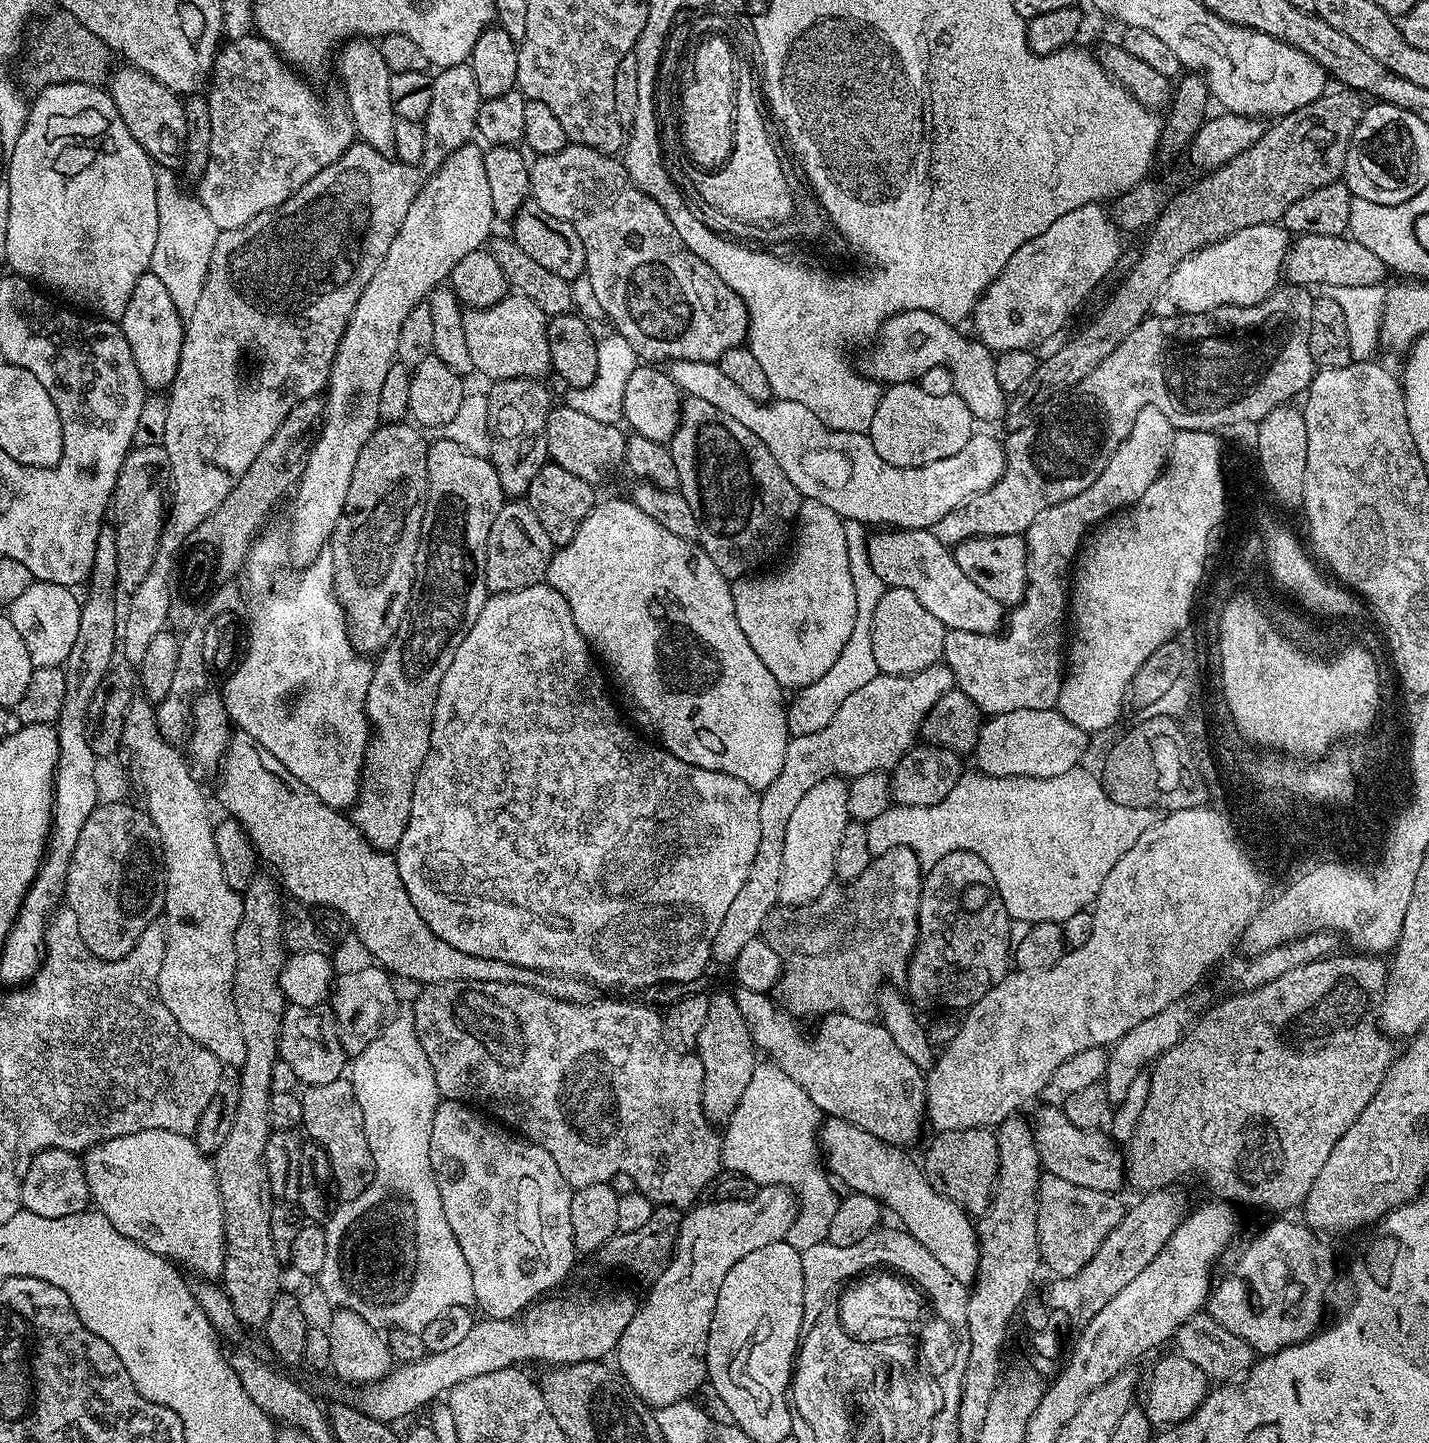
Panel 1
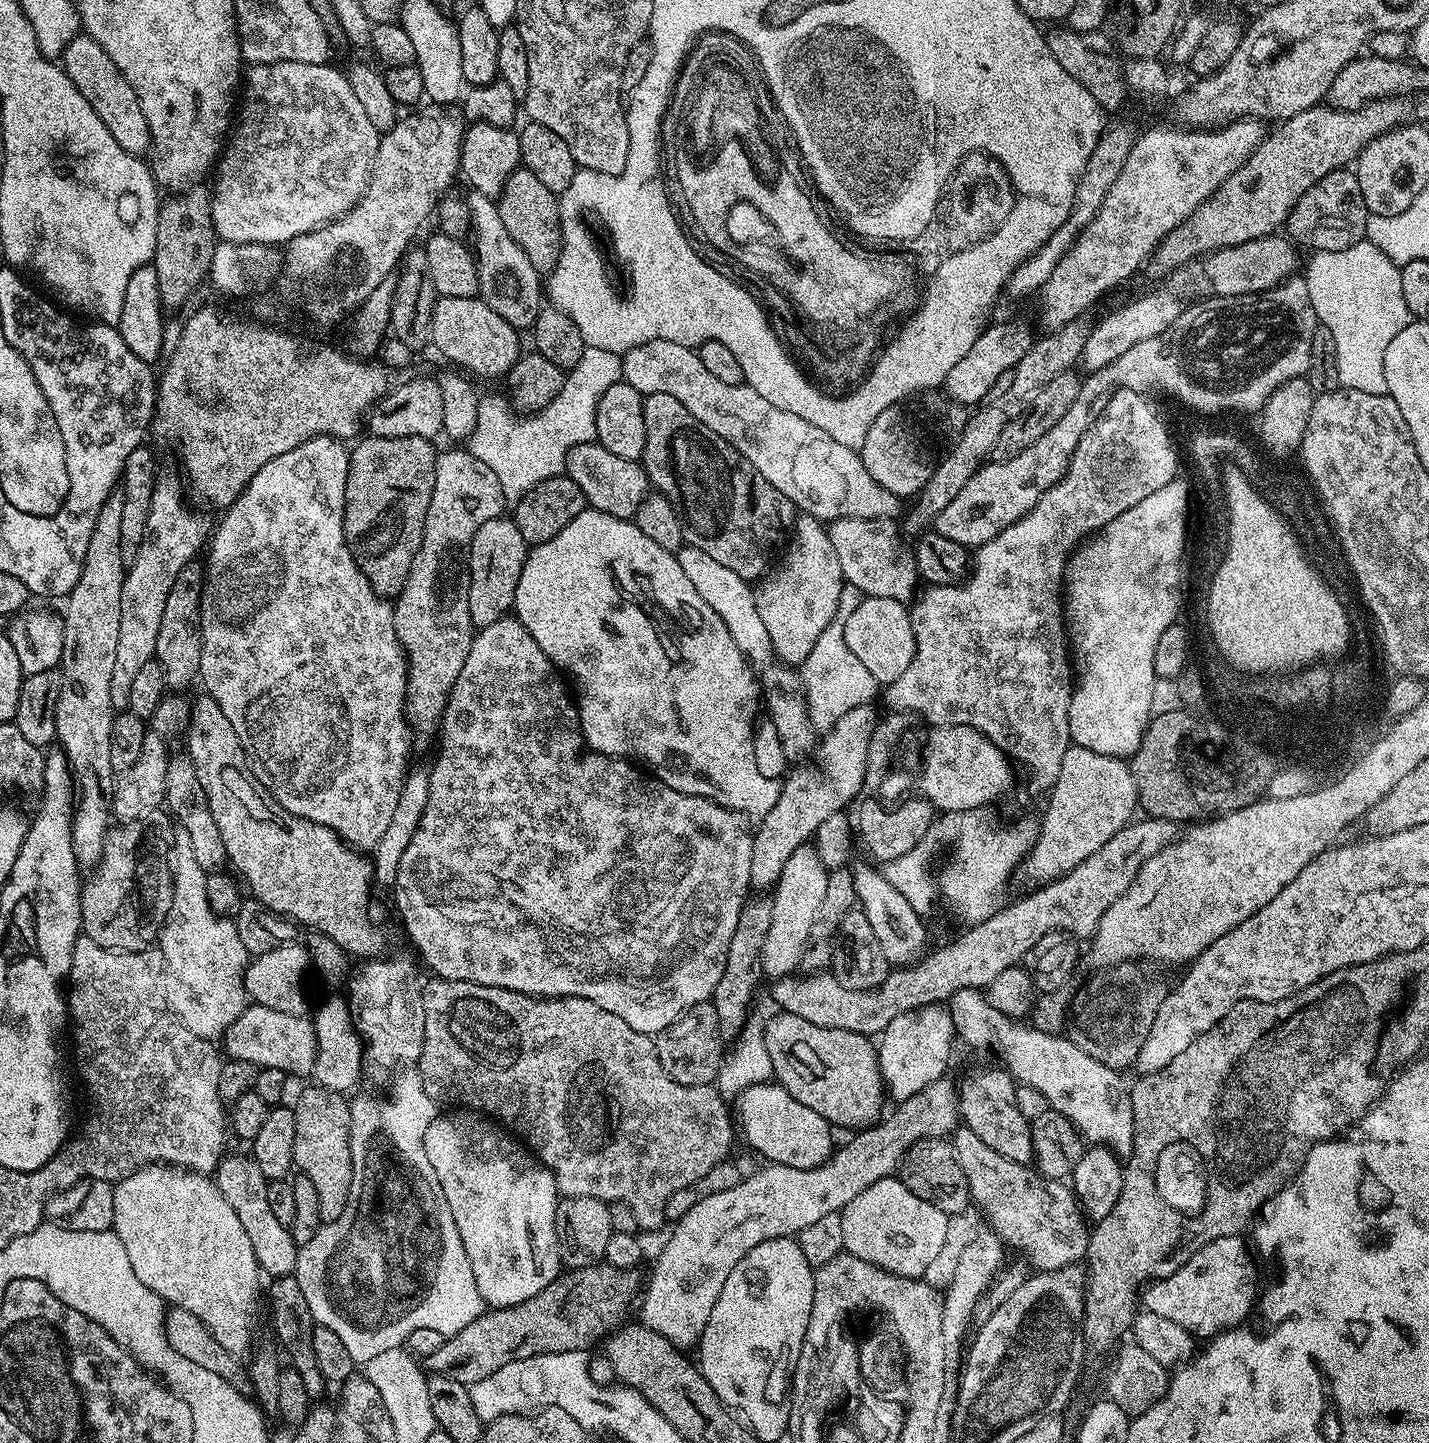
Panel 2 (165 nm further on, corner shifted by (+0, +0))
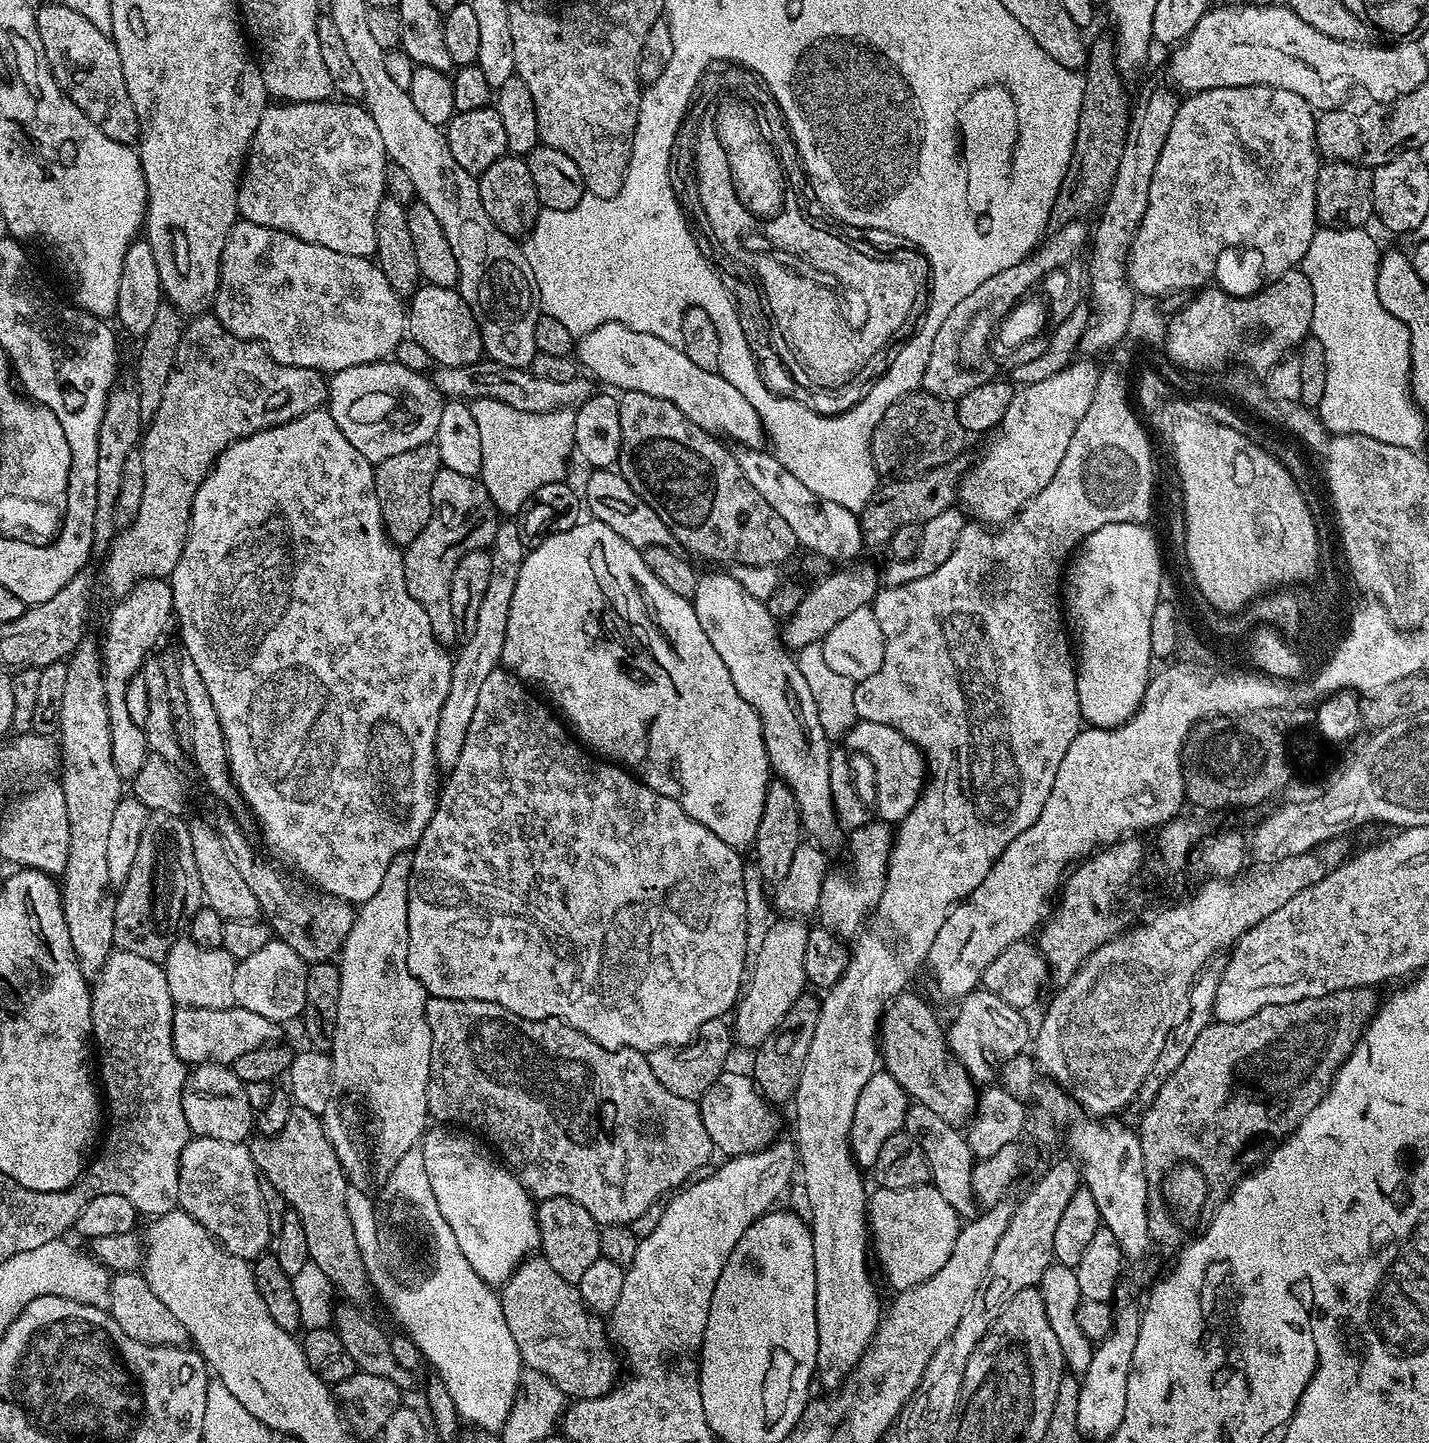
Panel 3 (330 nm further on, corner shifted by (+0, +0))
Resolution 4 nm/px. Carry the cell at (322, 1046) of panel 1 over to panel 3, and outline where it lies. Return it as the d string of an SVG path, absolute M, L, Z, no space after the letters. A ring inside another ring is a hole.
M177 1007L172 1014L172 1041L178 1058L189 1066L197 1064L226 1064L231 1066L242 1054L249 1050L258 1050L260 1046L275 1044L281 1039L281 1025L270 1018L262 1018L262 1014L254 1014L245 1008L230 1007L222 1010L206 1010L205 1008Z

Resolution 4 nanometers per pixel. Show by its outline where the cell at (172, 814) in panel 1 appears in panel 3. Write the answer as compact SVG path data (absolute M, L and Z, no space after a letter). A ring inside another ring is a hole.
M177 938L168 952L168 959L162 964L173 1005L206 1010L233 1007L236 1002L234 970L237 963L223 948L204 948L201 944L195 944L191 938Z

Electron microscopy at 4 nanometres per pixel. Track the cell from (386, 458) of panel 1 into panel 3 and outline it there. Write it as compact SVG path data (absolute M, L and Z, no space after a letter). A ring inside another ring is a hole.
M435 442L414 446L414 450L406 450L403 454L394 454L394 458L386 458L375 465L376 489L378 490L378 506L382 510L382 522L388 539L397 546L407 546L426 530L426 522L430 522L432 513L432 487L434 478L441 470L440 455Z

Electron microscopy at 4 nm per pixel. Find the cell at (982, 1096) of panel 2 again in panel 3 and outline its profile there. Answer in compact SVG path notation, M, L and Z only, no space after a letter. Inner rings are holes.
M905 990L884 1010L878 1033L878 1056L883 1071L889 1072L915 1103L926 1106L957 1126L969 1123L977 1111L978 1089L968 1071L948 1050L945 1025L936 1021L932 1008L912 990Z

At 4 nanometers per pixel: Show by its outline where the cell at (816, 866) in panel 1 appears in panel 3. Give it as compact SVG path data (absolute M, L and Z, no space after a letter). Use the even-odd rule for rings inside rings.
M780 918L761 938L760 948L755 949L758 966L754 966L754 974L747 981L734 1009L734 1040L737 1045L745 1044L749 1050L755 1049L779 1026L782 1018L786 1018L796 999L805 995L804 959L808 930L809 925L803 919Z

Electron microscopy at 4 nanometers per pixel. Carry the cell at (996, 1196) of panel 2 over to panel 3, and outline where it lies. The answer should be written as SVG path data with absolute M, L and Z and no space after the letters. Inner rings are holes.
M915 1102L909 1103L903 1131L912 1135L918 1146L922 1146L922 1154L926 1154L931 1187L936 1188L946 1202L950 1202L957 1216L971 1218L977 1215L978 1205L972 1194L974 1157L965 1133L957 1125L946 1122L946 1118L938 1118L934 1110Z

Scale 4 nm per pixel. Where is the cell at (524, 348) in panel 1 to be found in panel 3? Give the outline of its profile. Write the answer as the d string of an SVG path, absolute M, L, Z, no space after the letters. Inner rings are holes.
M433 284L417 287L406 304L406 336L426 349L433 365L439 367L470 366L485 359L478 322L456 288Z

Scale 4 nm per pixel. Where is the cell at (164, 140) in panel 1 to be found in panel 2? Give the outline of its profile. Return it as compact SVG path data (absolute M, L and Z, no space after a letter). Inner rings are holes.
M78 34L64 47L62 67L82 98L94 106L94 114L106 122L106 130L114 134L114 142L118 142L122 150L143 157L152 146L150 126L146 126L146 114L142 114L138 94L134 94L130 82L126 82L114 62L110 62L110 54L106 54L106 50L102 50L102 46L98 46L98 42L94 42L87 34Z

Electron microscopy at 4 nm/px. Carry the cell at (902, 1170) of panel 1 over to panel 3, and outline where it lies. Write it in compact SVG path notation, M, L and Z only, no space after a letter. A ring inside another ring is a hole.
M725 1070L700 1097L700 1117L706 1134L710 1134L712 1147L725 1157L746 1155L762 1151L781 1135L780 1116L775 1107L765 1100L751 1075Z

